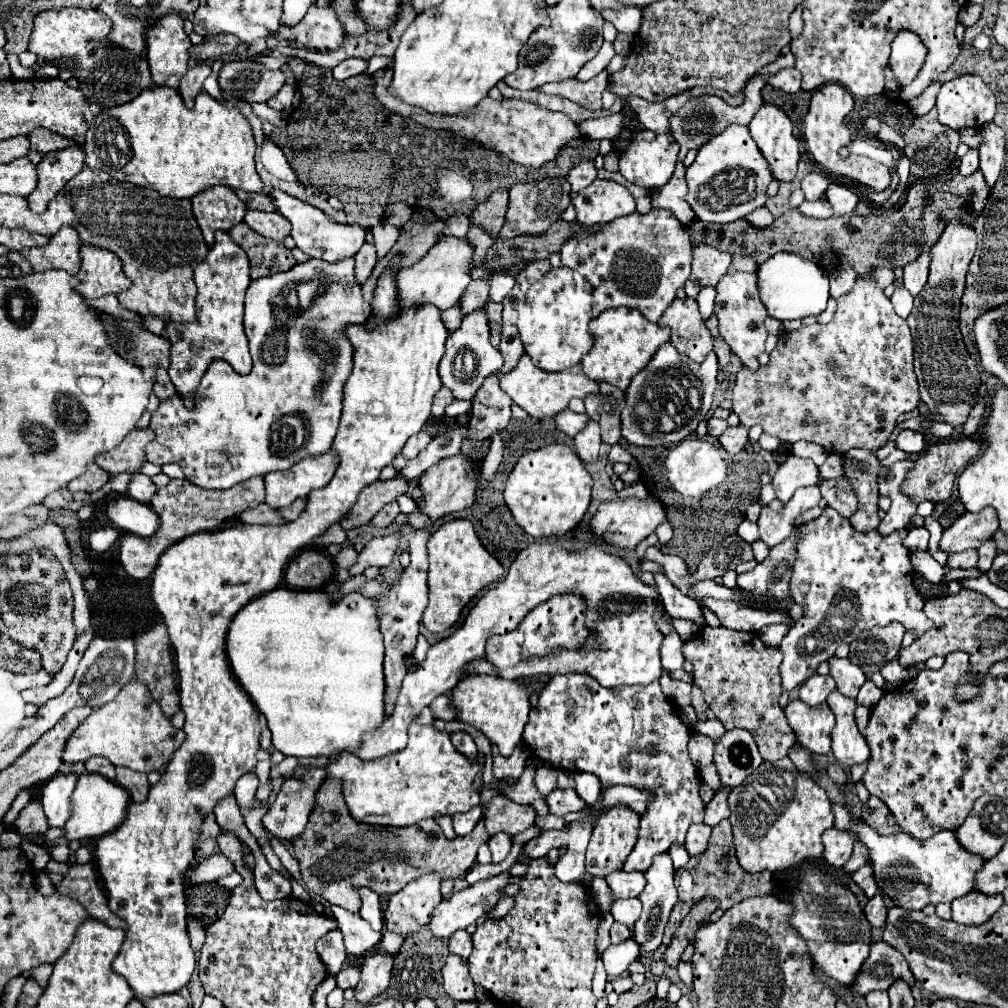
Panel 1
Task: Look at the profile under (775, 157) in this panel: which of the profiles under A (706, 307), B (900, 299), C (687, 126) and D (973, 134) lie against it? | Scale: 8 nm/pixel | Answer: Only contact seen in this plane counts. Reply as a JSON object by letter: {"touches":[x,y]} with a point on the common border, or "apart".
{"A":"apart","B":"apart","C":{"touches":[754,114]},"D":"apart"}

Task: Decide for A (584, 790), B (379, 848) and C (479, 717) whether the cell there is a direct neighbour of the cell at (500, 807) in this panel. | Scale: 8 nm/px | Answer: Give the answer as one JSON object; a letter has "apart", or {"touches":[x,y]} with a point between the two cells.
{"A":"apart","B":{"touches":[485,828]},"C":"apart"}

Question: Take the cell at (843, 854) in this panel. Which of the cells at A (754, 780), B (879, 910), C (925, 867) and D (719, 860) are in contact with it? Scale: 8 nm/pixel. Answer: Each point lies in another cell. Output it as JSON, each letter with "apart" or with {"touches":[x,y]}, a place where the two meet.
{"A":{"touches":[822,842]},"B":"apart","C":{"touches":[846,833]},"D":"apart"}

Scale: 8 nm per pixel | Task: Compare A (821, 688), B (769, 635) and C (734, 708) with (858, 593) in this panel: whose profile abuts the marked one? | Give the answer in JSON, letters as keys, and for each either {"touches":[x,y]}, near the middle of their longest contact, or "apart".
{"A":{"touches":[808,678]},"B":{"touches":[783,637]},"C":{"touches":[778,668]}}

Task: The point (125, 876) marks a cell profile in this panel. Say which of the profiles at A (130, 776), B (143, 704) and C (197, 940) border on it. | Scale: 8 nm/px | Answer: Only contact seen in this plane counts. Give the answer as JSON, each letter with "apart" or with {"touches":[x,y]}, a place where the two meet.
{"A":{"touches":[146,798]},"B":{"touches":[176,748]},"C":{"touches":[189,940]}}

